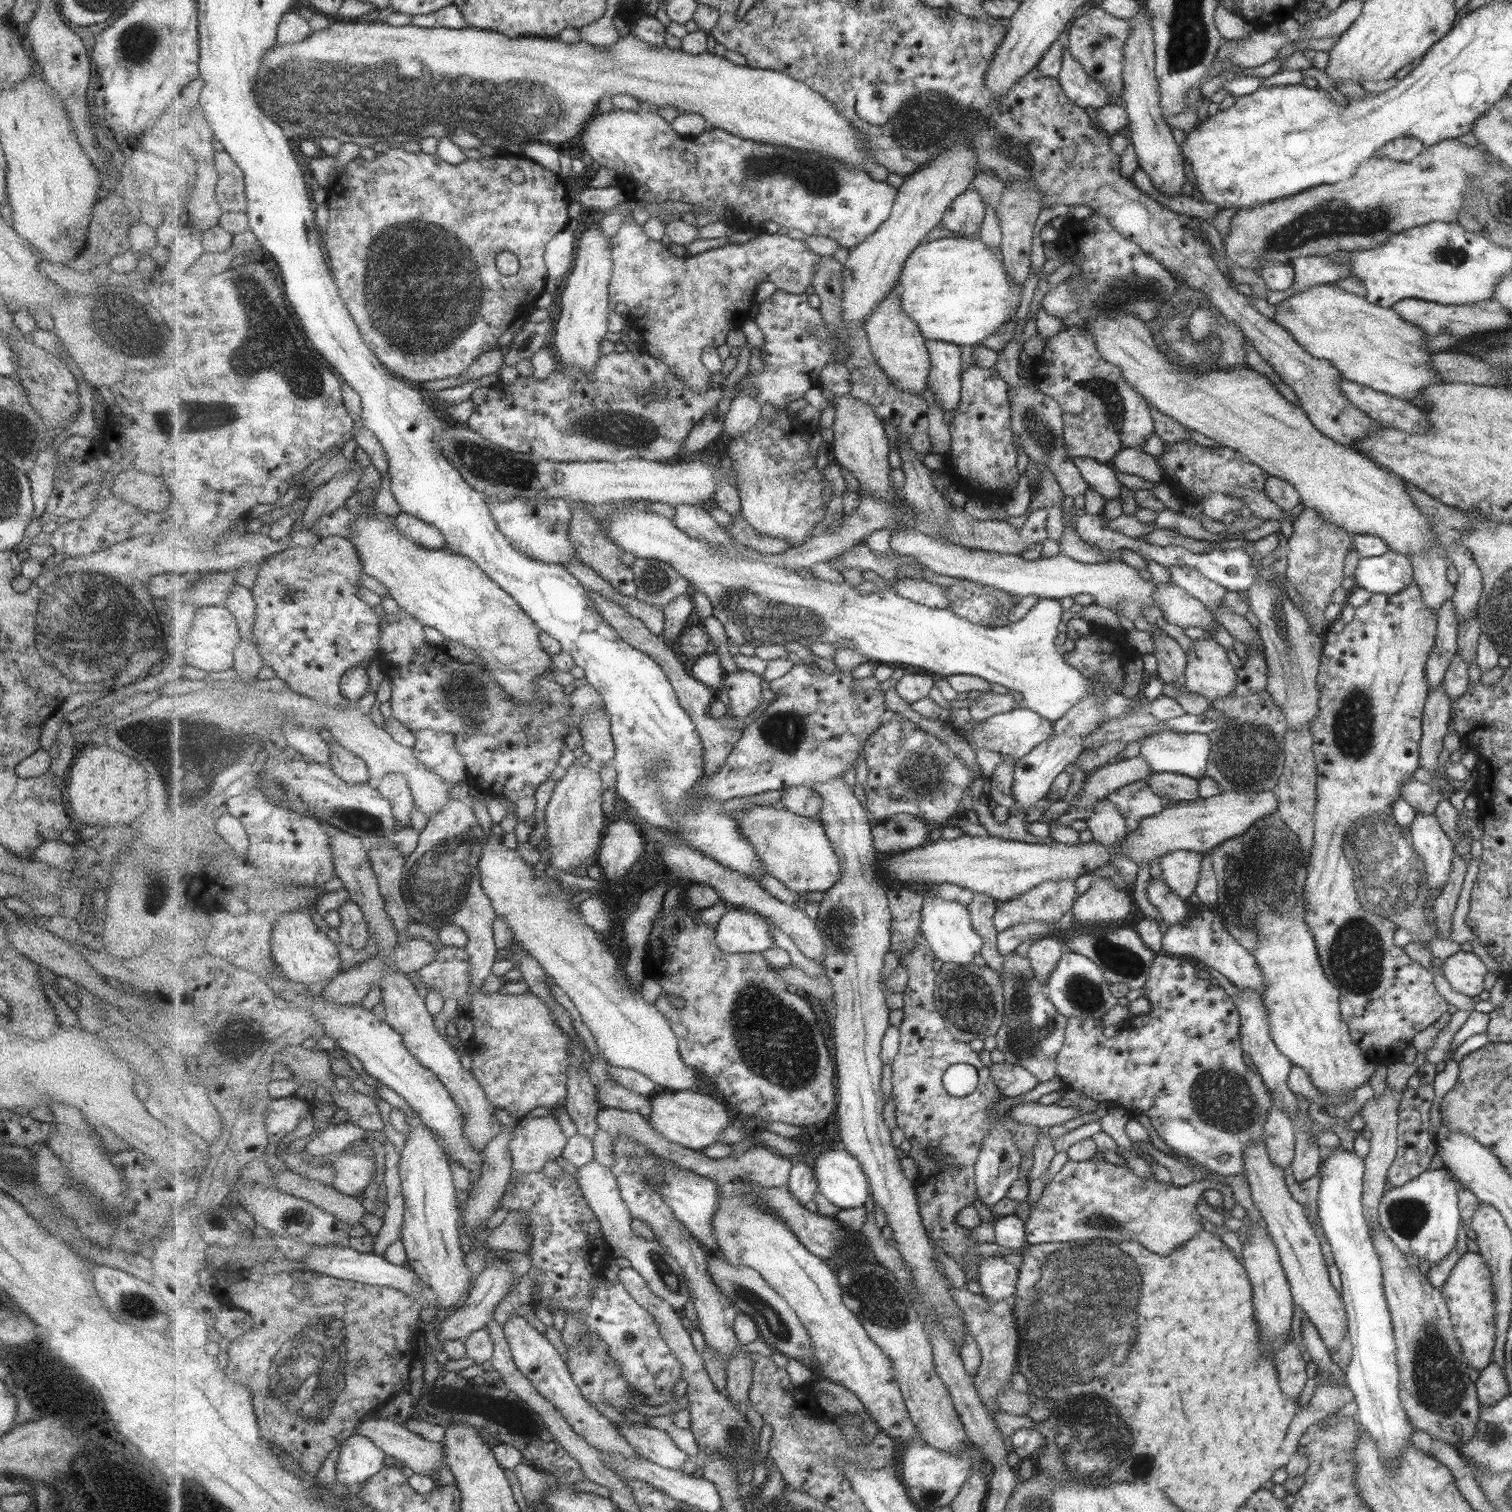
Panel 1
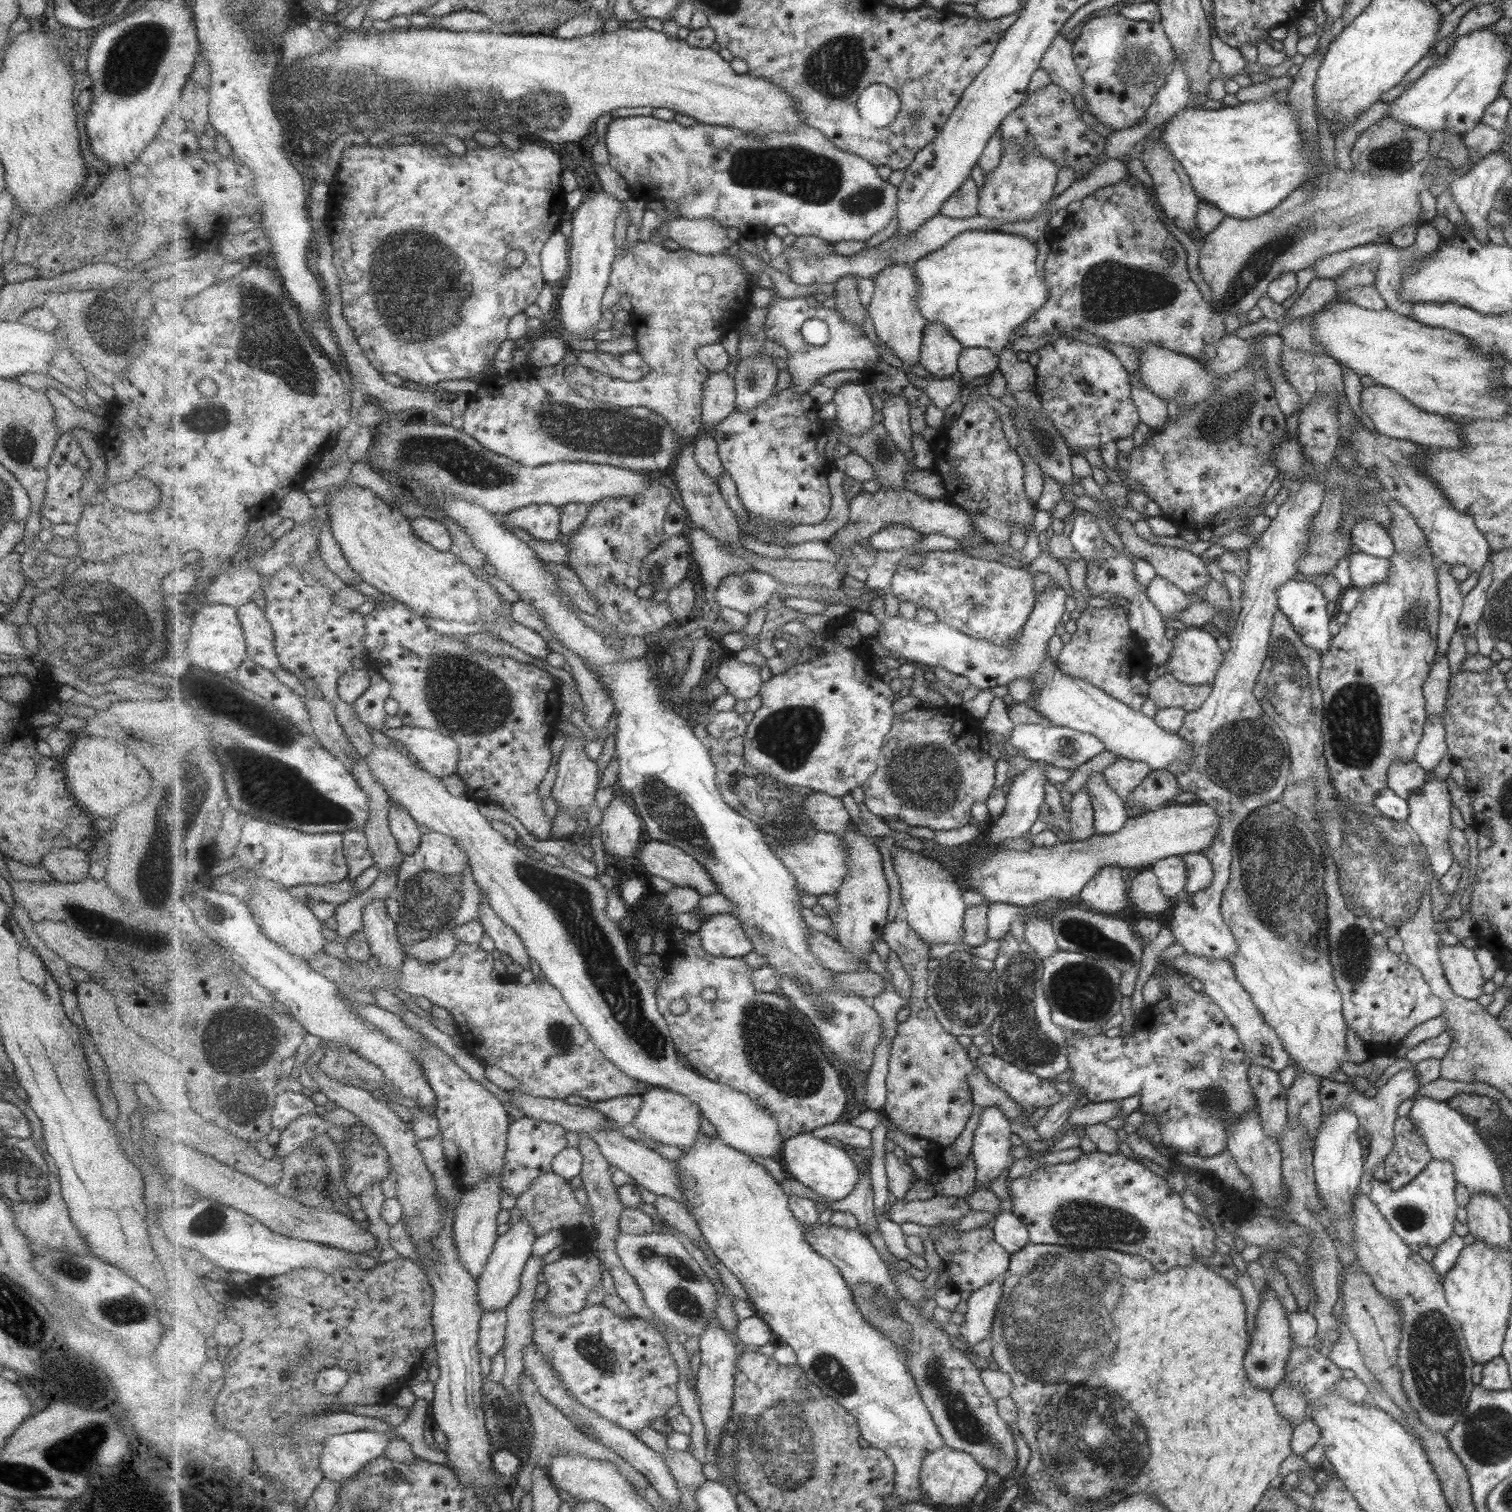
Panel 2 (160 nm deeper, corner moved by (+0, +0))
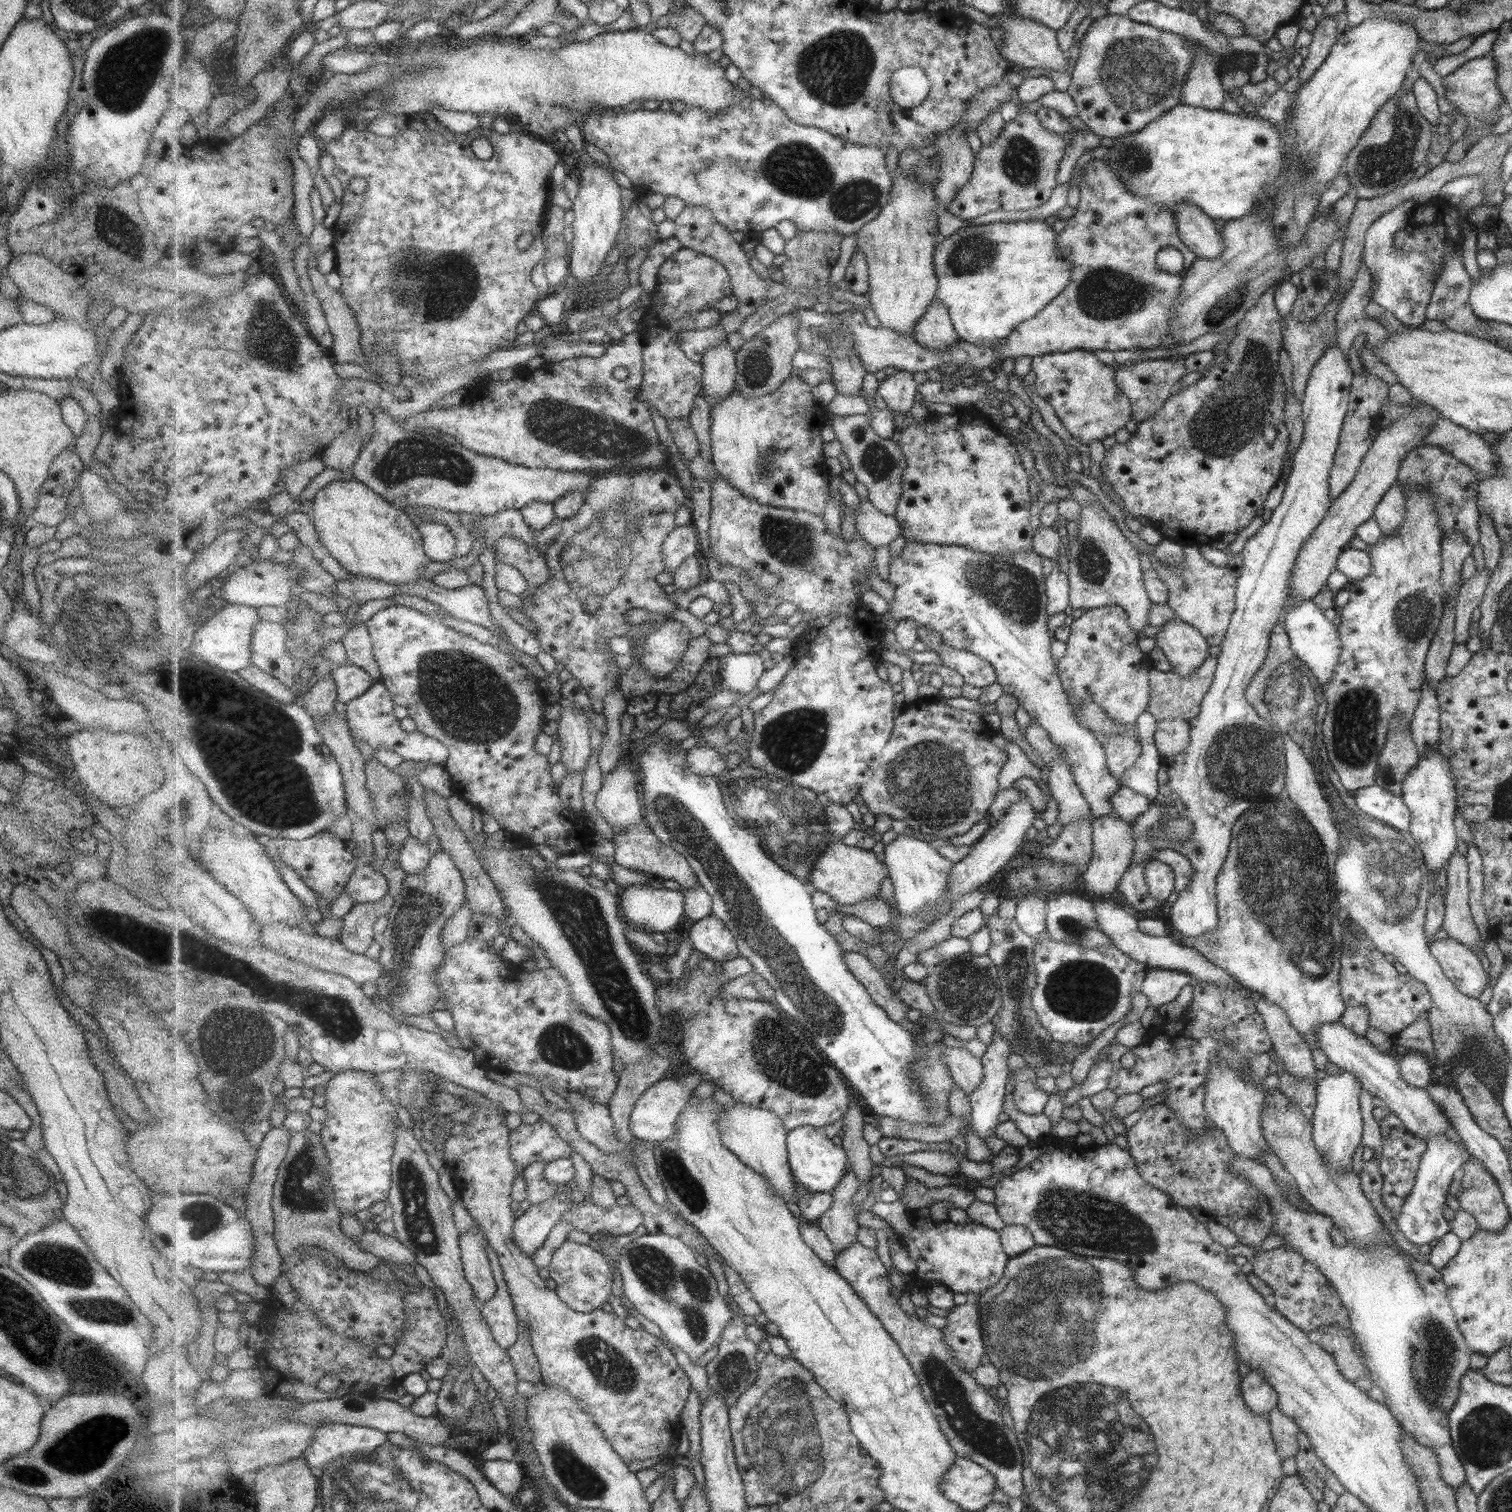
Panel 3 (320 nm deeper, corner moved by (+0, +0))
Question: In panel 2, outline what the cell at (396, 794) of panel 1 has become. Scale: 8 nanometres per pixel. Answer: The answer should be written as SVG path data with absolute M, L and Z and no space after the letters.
M391 799L390 827L398 840L399 850L406 856L415 854L421 846L424 834L417 823L404 806Z

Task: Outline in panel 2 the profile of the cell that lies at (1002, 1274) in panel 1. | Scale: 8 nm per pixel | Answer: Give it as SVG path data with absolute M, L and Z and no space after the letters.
M1001 1278L992 1280L969 1296L965 1321L959 1326L960 1338L957 1341L963 1347L975 1346L989 1336L995 1309L1002 1296Z

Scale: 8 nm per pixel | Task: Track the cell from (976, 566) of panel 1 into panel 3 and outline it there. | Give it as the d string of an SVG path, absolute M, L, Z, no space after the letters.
M870 501L861 502L861 508L854 514L854 518L857 532L873 546L887 546L899 534L903 534L899 520L884 514Z

